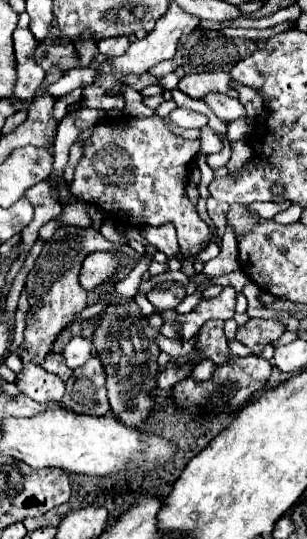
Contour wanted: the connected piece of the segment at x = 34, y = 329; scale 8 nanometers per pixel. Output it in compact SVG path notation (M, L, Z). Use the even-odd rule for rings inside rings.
M59 227L55 235L43 245L41 255L35 261L35 267L27 277L27 293L31 303L31 313L27 315L25 341L17 349L23 363L41 363L41 359L51 351L51 343L63 327L67 327L75 313L87 305L87 291L79 285L79 269L83 259L93 251L121 251L121 245L107 241L95 227Z

